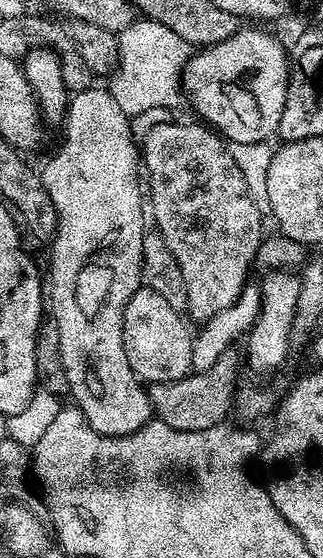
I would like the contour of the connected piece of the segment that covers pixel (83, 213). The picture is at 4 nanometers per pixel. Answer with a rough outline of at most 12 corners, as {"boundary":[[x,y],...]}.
{"boundary":[[69,99],[39,169],[68,392],[103,436],[153,419],[122,342],[142,287],[134,124]]}

